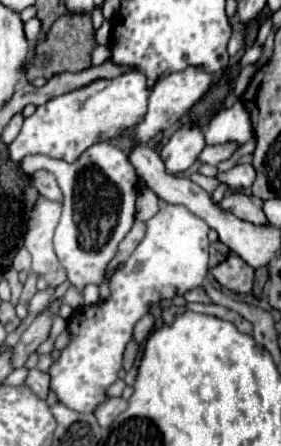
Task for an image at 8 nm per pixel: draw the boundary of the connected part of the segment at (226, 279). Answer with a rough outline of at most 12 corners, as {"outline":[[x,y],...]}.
{"outline":[[235,252],[211,274],[219,286],[235,294],[249,294],[253,268]]}

